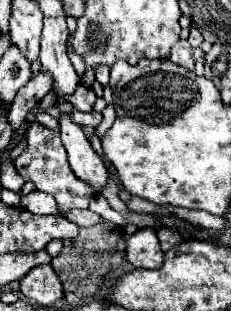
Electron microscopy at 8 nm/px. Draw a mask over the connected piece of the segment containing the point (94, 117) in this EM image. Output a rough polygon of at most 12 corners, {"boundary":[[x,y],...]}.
{"boundary":[[71,111],[71,121],[81,127],[97,127],[101,113]]}

